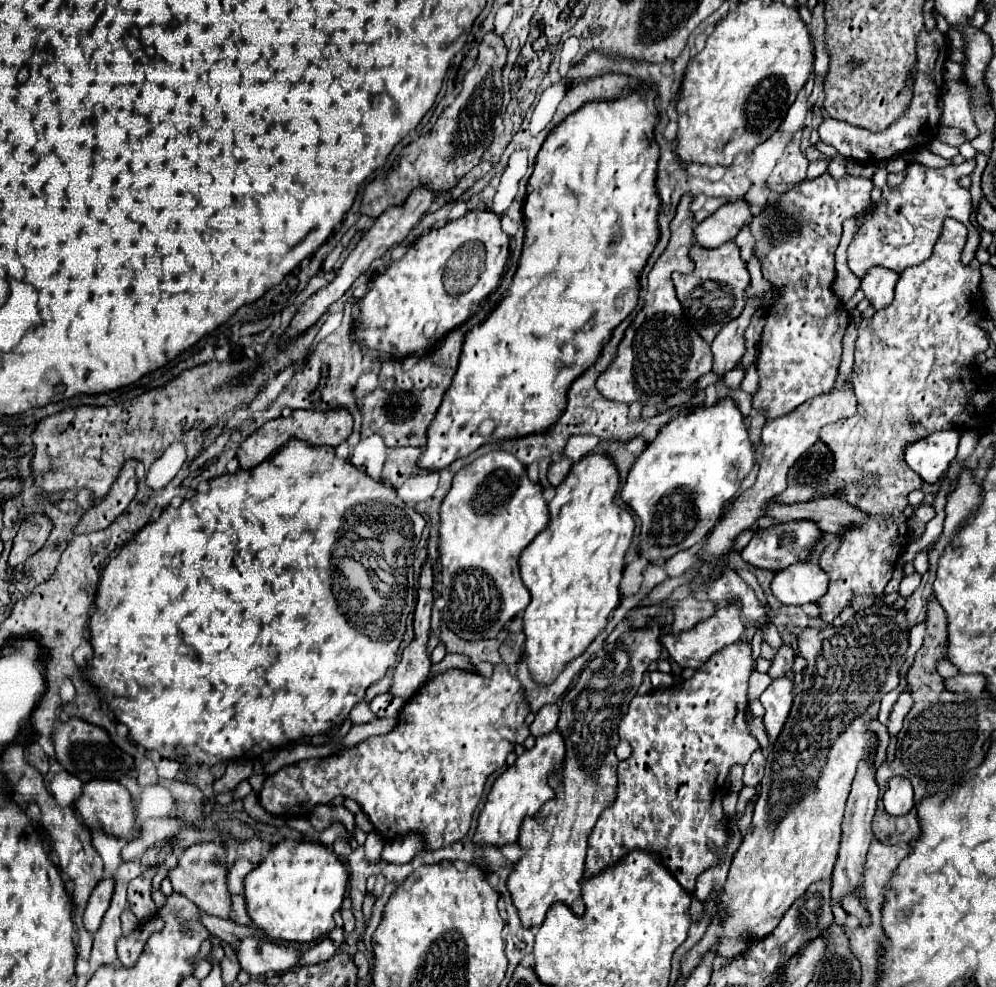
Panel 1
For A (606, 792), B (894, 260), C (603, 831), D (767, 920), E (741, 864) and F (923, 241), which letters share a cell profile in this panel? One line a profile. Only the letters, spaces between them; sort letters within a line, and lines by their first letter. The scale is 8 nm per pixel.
A
B F
C
D E

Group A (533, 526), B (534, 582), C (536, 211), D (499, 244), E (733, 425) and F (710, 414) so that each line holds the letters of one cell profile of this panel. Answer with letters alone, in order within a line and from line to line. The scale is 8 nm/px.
A
B
C
D
E F

